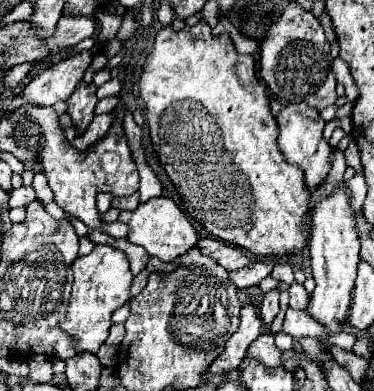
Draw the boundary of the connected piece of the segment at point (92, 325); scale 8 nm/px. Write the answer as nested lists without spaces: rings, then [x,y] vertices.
[[[97,244],[91,254],[77,258],[73,264],[73,290],[69,298],[69,308],[65,322],[61,322],[61,330],[65,330],[73,338],[73,348],[77,354],[97,354],[99,346],[107,340],[111,328],[111,314],[121,308],[129,298],[129,288],[133,274],[129,270],[127,256],[113,246]]]

